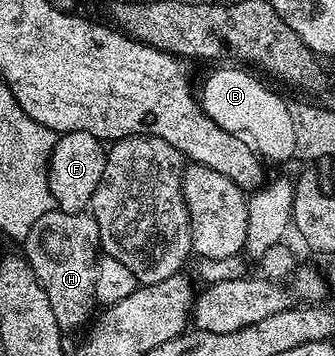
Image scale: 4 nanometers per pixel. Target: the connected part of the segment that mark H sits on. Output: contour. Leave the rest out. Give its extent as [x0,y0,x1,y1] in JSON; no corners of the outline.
[23,210,100,333]

